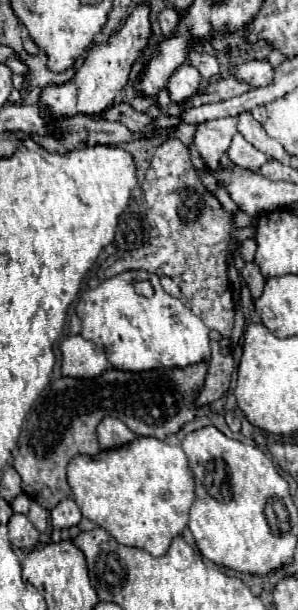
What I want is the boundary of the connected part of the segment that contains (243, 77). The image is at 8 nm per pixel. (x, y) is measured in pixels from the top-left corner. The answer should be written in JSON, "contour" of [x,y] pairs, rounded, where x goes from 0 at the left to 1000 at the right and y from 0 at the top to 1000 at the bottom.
{"contour":[[[839,98],[792,111],[792,128],[852,144],[899,141],[919,128],[919,111],[893,98]]]}

